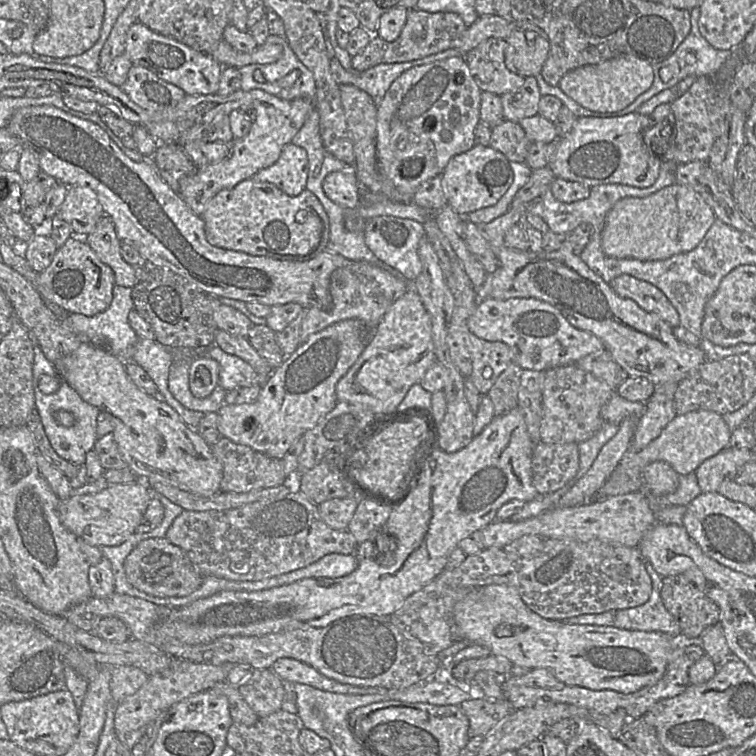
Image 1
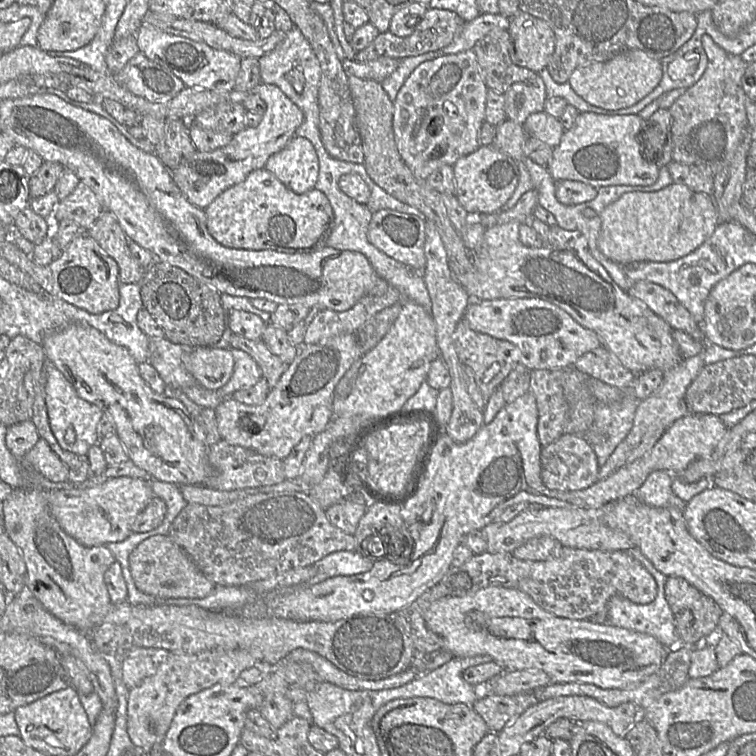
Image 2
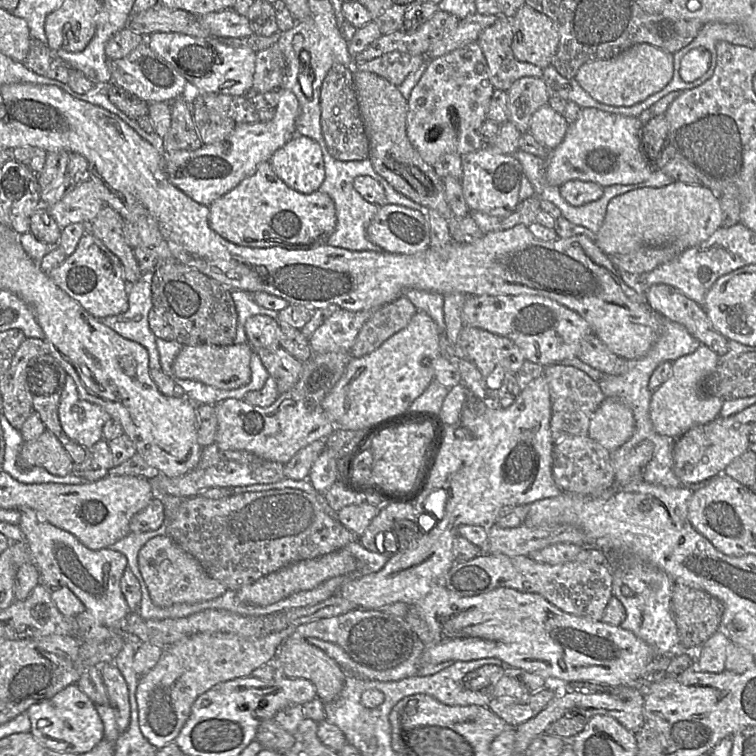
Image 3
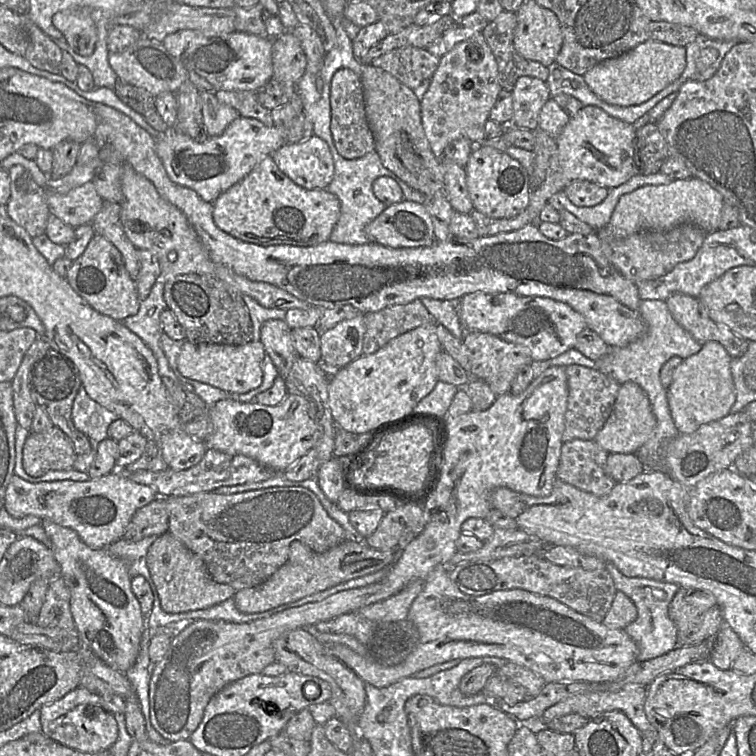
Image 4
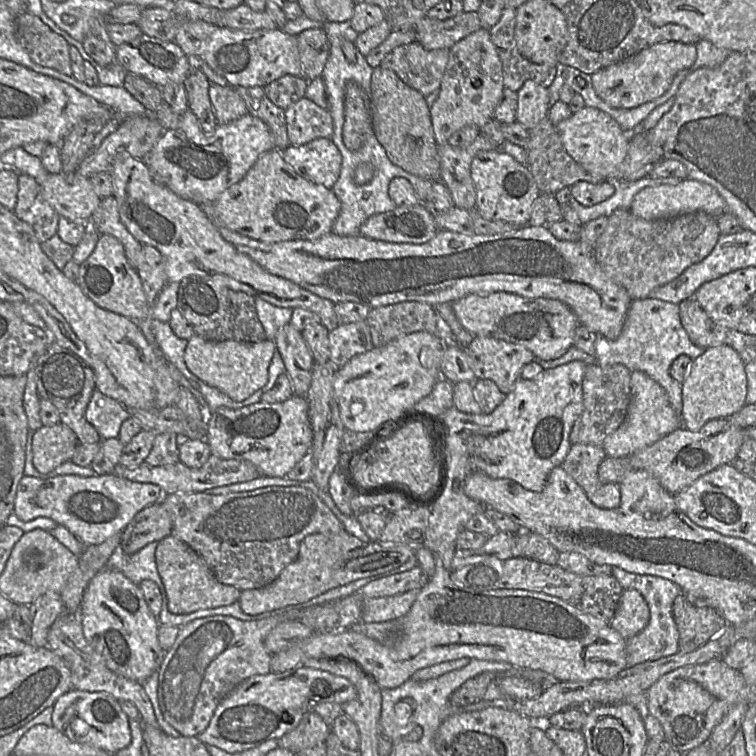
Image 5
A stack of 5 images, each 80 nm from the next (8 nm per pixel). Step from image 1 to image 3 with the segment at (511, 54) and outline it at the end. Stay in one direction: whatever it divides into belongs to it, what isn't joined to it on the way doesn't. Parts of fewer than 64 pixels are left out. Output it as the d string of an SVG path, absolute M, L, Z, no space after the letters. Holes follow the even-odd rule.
M526 4L518 9L511 20L515 58L542 69L550 65L559 44L559 33L553 21Z

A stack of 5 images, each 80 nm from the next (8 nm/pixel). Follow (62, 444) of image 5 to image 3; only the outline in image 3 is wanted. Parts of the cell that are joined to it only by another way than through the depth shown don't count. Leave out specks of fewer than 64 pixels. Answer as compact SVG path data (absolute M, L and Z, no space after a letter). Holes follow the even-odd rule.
M45 431L38 438L24 442L19 466L24 469L44 468L55 476L67 476L73 469L73 461L59 439L50 431Z

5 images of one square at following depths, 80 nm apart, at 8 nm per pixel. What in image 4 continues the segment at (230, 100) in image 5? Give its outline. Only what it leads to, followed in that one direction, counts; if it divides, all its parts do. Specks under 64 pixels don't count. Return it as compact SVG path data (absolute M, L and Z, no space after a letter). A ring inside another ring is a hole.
M201 91L200 102L208 137L219 136L234 120L240 117L236 109L219 102L214 91Z

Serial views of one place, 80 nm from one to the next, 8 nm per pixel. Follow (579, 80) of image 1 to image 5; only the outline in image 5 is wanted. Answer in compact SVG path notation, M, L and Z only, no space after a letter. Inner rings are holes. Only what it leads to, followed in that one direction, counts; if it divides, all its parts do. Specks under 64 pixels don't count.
M669 41L644 48L631 57L601 68L591 74L591 83L596 94L609 106L630 109L663 95L675 75L690 68L697 57L696 45Z

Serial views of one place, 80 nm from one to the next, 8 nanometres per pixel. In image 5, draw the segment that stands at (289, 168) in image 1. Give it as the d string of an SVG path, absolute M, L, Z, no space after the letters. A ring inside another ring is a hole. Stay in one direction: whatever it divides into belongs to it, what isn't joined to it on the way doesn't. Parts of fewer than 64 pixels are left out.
M316 138L282 151L283 159L305 179L332 188L341 169L342 155L331 138Z

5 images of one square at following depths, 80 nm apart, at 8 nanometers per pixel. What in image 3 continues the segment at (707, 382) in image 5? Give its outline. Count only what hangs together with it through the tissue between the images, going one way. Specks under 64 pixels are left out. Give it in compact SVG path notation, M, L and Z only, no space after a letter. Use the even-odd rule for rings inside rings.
M706 345L692 354L673 362L672 372L667 381L652 394L649 416L657 434L670 436L676 440L690 429L707 425L718 417L724 404L719 397L702 395L700 390L704 380L720 363L720 356Z

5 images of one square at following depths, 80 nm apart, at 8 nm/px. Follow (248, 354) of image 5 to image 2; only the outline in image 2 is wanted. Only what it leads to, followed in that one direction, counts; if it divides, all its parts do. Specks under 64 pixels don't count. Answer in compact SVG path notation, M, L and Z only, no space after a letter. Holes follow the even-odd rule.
M195 347L184 355L183 364L199 385L207 390L223 387L234 371L231 348Z

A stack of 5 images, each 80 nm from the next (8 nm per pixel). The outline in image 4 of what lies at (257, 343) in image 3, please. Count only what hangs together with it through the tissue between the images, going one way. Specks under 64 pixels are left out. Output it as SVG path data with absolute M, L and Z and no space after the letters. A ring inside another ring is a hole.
M279 319L267 320L260 328L259 341L283 378L298 357L291 331L287 323Z

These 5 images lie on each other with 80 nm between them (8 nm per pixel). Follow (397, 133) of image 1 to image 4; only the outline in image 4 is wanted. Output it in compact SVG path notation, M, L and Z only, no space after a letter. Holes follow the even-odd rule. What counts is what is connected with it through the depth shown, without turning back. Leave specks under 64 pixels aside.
M482 33L457 43L440 57L439 65L420 98L422 126L437 158L440 159L445 147L456 139L466 138L474 145L480 145L485 140L485 122L501 89L497 62Z

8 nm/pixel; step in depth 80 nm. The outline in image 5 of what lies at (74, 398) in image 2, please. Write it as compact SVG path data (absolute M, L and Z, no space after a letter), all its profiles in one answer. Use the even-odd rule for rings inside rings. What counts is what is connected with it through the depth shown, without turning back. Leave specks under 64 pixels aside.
M95 390L86 409L86 420L92 424L102 440L118 438L122 423L131 411L118 401Z

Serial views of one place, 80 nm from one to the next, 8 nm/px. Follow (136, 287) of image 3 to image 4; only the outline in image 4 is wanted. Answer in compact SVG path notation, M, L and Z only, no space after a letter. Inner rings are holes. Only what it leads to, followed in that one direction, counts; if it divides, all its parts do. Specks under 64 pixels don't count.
M160 274L149 296L141 301L138 313L124 319L122 323L152 351L158 364L160 376L178 381L159 342L162 333L160 316L167 309L164 300L164 284L166 281L167 279L162 278Z

